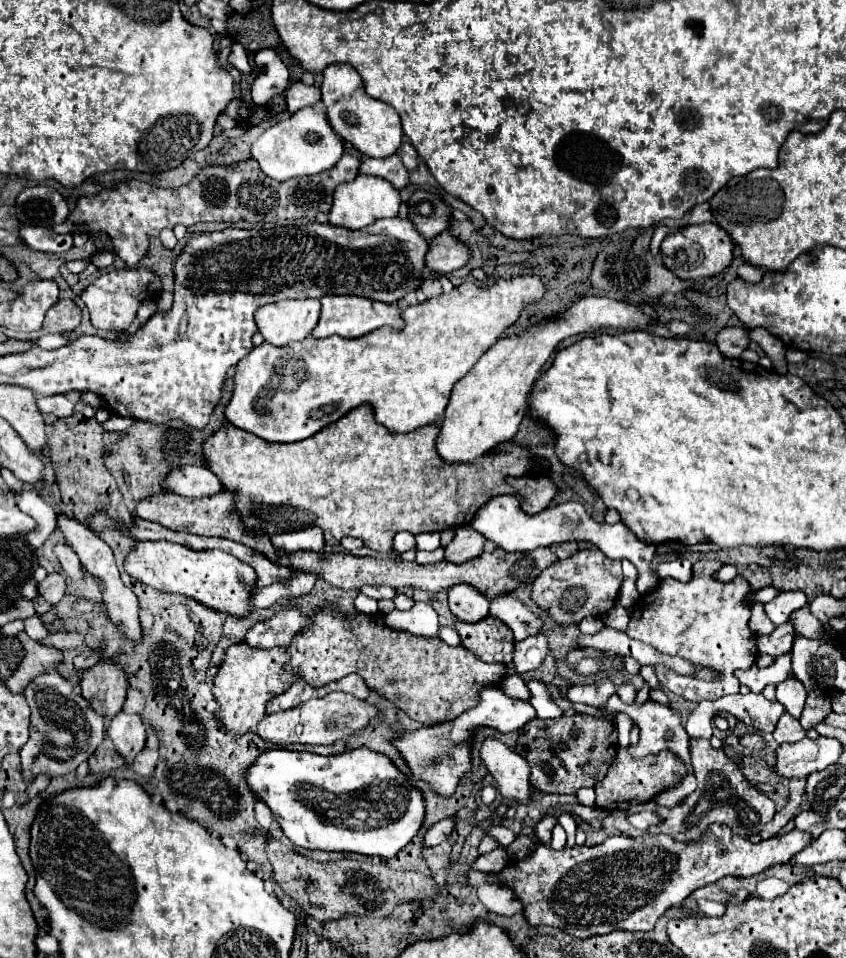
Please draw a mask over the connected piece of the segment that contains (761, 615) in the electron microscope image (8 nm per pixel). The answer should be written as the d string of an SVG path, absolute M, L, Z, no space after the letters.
M756 602L756 604L752 604L752 618L750 618L750 622L748 622L748 626L750 626L750 630L754 632L754 634L770 634L776 626L770 622L770 618L766 616L766 612L764 612L764 604L760 604L760 602Z

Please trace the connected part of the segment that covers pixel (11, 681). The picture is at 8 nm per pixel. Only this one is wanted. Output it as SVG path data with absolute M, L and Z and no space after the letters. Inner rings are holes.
M21 632L17 638L24 644L26 658L22 658L22 662L18 664L14 674L6 680L6 686L12 692L22 692L32 678L42 674L46 668L54 668L64 658L60 650L44 646L44 644L28 638L26 632Z

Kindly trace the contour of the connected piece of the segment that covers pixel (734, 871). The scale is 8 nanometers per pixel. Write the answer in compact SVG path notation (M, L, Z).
M544 816L538 822L542 846L524 860L510 860L498 878L522 900L526 920L532 926L548 924L564 928L564 932L576 938L612 930L652 930L664 910L682 904L696 888L724 876L756 876L770 866L790 862L804 846L812 844L812 836L796 828L784 836L752 844L748 838L732 834L724 824L712 824L698 840L686 844L668 836L644 834L638 838L612 836L592 848L576 846L572 850L552 850L548 844L556 823L554 816Z

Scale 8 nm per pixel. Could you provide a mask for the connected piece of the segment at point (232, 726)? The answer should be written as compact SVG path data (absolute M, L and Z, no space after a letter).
M334 606L318 608L310 612L312 626L306 626L300 630L288 648L270 648L270 650L256 650L248 646L246 642L234 644L226 650L226 656L218 668L218 674L214 676L214 698L220 704L220 712L216 718L226 726L226 730L234 736L256 730L256 724L266 716L266 702L274 696L282 694L292 686L296 680L304 680L308 686L318 688L326 686L328 682L336 678L344 678L348 674L358 674L364 678L366 686L370 690L376 690L380 698L390 700L394 706L398 706L402 712L406 712L412 720L418 720L426 726L450 722L456 720L462 712L476 706L480 700L480 690L494 686L500 688L500 682L508 676L508 670L504 664L486 664L478 660L470 650L460 646L448 646L440 638L424 638L414 636L404 630L392 630L384 622L384 614L378 612L374 616L370 614L346 614L346 618L338 616L338 610Z

